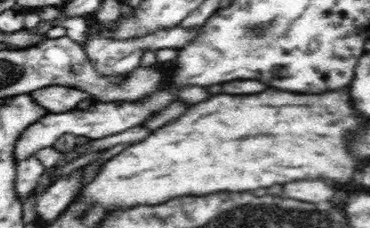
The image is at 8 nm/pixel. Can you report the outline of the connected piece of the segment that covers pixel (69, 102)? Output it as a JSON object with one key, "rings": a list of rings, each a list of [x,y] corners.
{"rings":[[[45,86],[30,93],[32,99],[46,108],[48,113],[64,113],[67,110],[77,108],[77,104],[89,98],[81,90],[67,86]]]}

